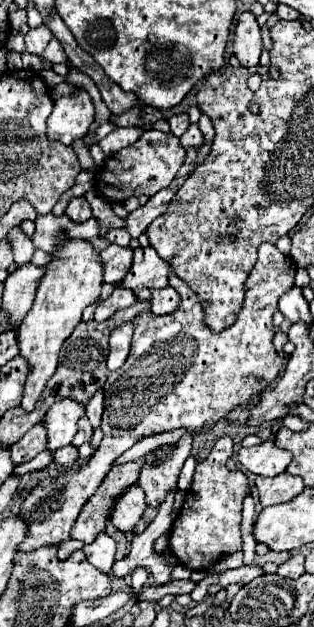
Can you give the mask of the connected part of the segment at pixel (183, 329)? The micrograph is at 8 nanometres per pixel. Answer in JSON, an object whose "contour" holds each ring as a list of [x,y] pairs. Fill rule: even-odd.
{"contour":[[[262,243],[260,251],[258,251],[258,261],[254,265],[254,269],[250,271],[250,277],[246,281],[246,299],[244,299],[244,307],[238,313],[238,319],[232,327],[228,327],[228,331],[222,333],[214,333],[210,331],[210,327],[204,325],[204,311],[202,305],[196,297],[196,293],[182,281],[176,279],[176,275],[168,275],[168,285],[174,287],[180,293],[180,307],[172,313],[172,315],[154,315],[150,311],[144,311],[144,315],[136,315],[132,319],[134,323],[134,337],[132,337],[132,349],[130,355],[124,363],[124,367],[120,367],[118,371],[110,373],[110,379],[104,383],[104,415],[102,415],[102,431],[104,437],[100,441],[100,447],[94,451],[94,455],[90,457],[88,463],[84,463],[80,469],[70,469],[58,477],[46,477],[40,479],[40,483],[28,493],[28,497],[22,501],[20,507],[20,517],[24,519],[24,523],[28,523],[28,535],[26,539],[20,543],[18,551],[36,551],[40,547],[46,545],[58,545],[60,541],[68,539],[72,525],[76,523],[76,517],[82,509],[82,505],[94,495],[96,487],[102,483],[104,475],[108,473],[108,469],[112,467],[112,463],[124,453],[128,451],[136,441],[150,437],[154,433],[164,433],[164,431],[174,431],[180,427],[204,433],[210,431],[218,419],[226,417],[228,411],[236,409],[238,405],[246,403],[252,395],[262,393],[280,373],[280,369],[284,367],[284,359],[278,357],[274,345],[272,345],[272,315],[278,311],[278,299],[280,295],[284,295],[286,291],[290,291],[294,287],[294,275],[296,275],[296,265],[294,261],[280,253],[276,249],[276,245],[272,243]]]}

